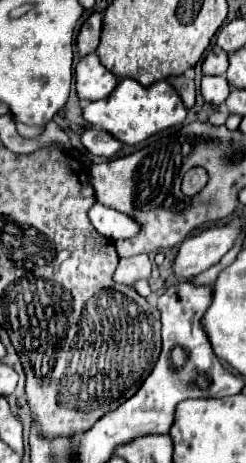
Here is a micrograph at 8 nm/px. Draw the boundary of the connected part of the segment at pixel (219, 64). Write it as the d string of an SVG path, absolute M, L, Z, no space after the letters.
M213 46L213 48L207 52L207 56L205 56L203 64L201 64L203 74L223 76L223 74L225 74L225 70L227 70L227 56L229 56L229 54L227 54L227 52L223 52L223 48Z

